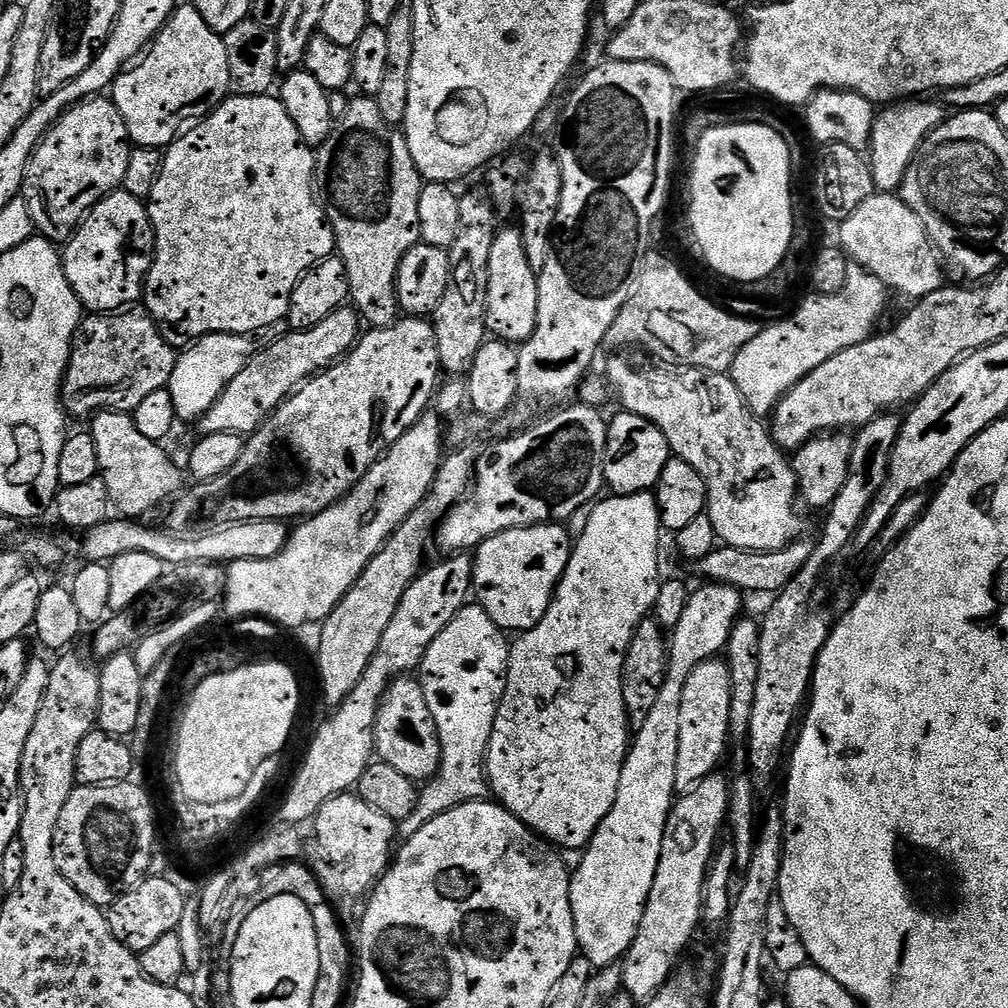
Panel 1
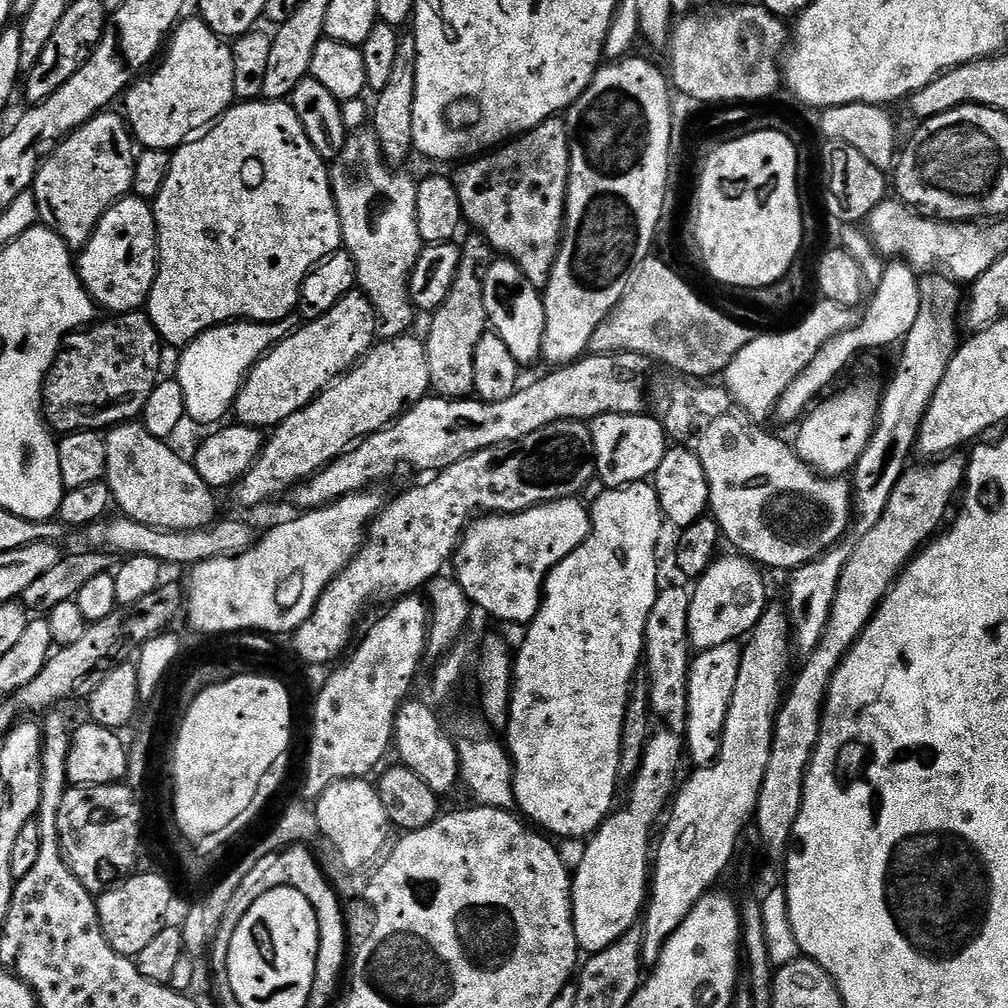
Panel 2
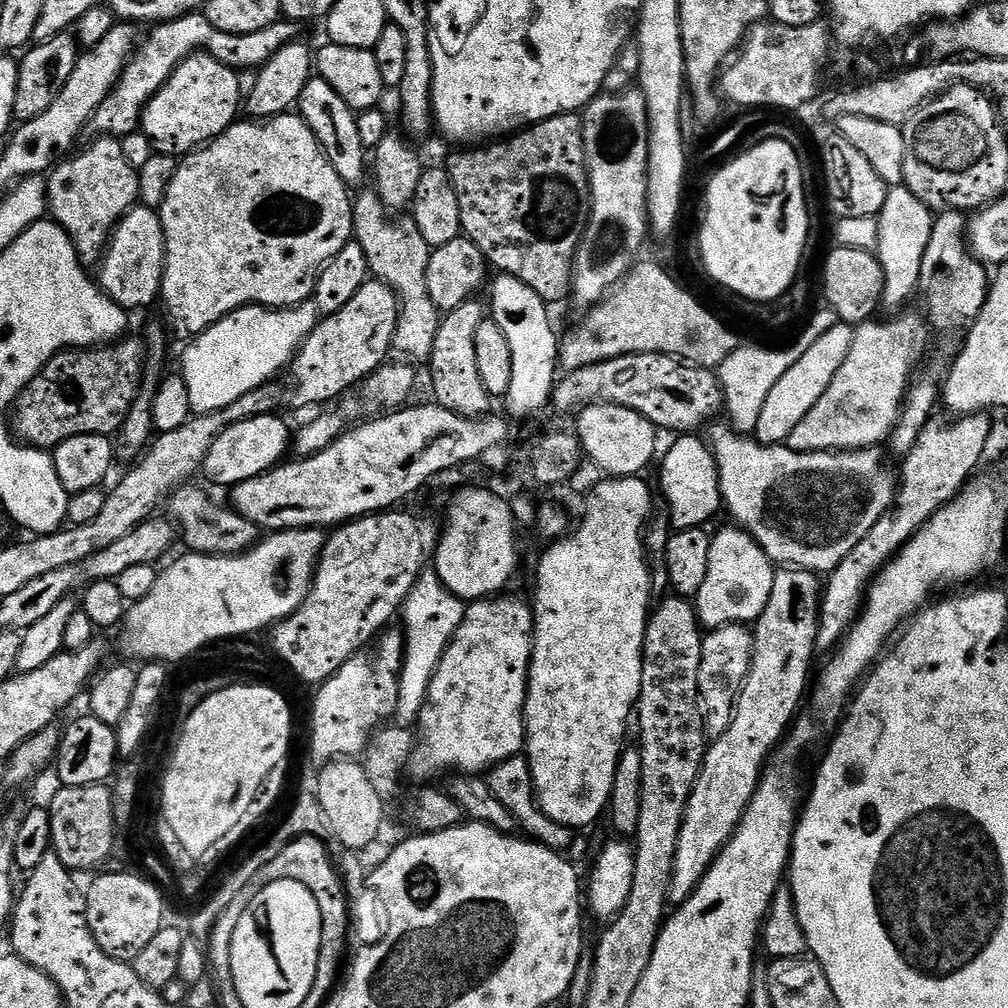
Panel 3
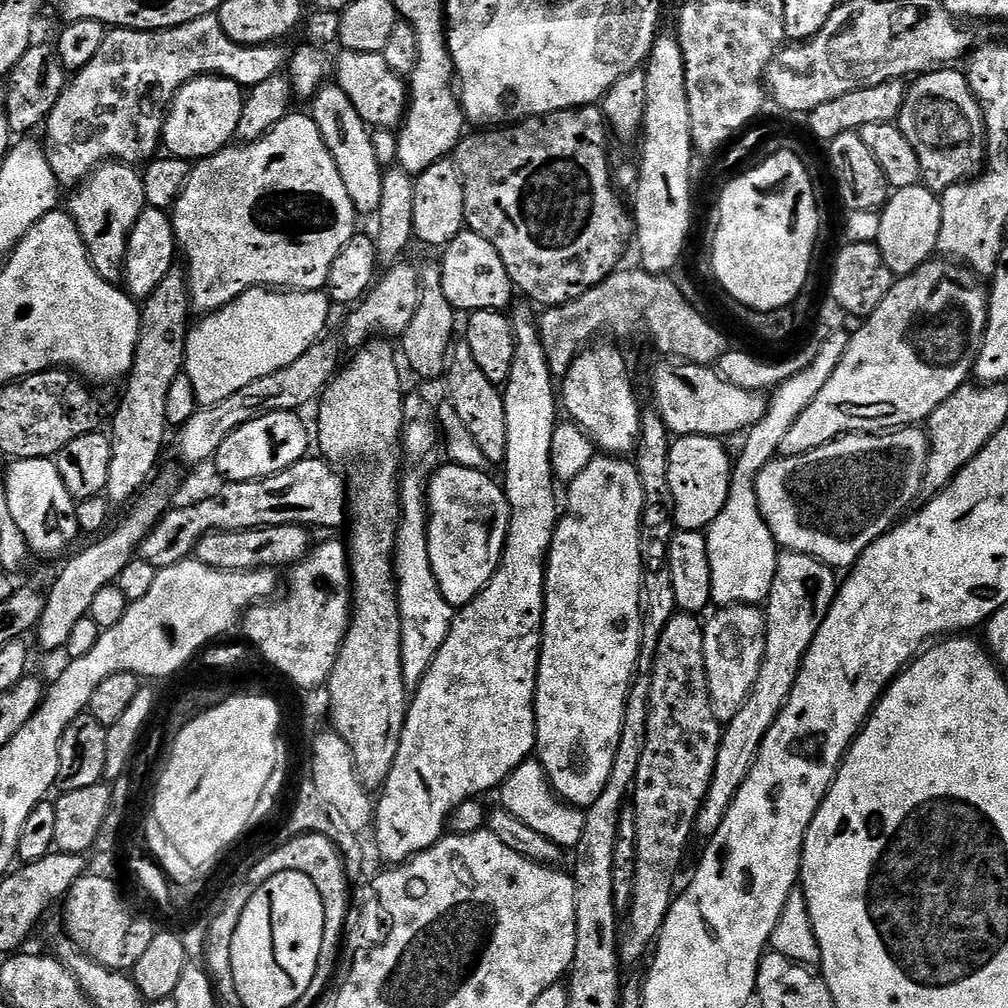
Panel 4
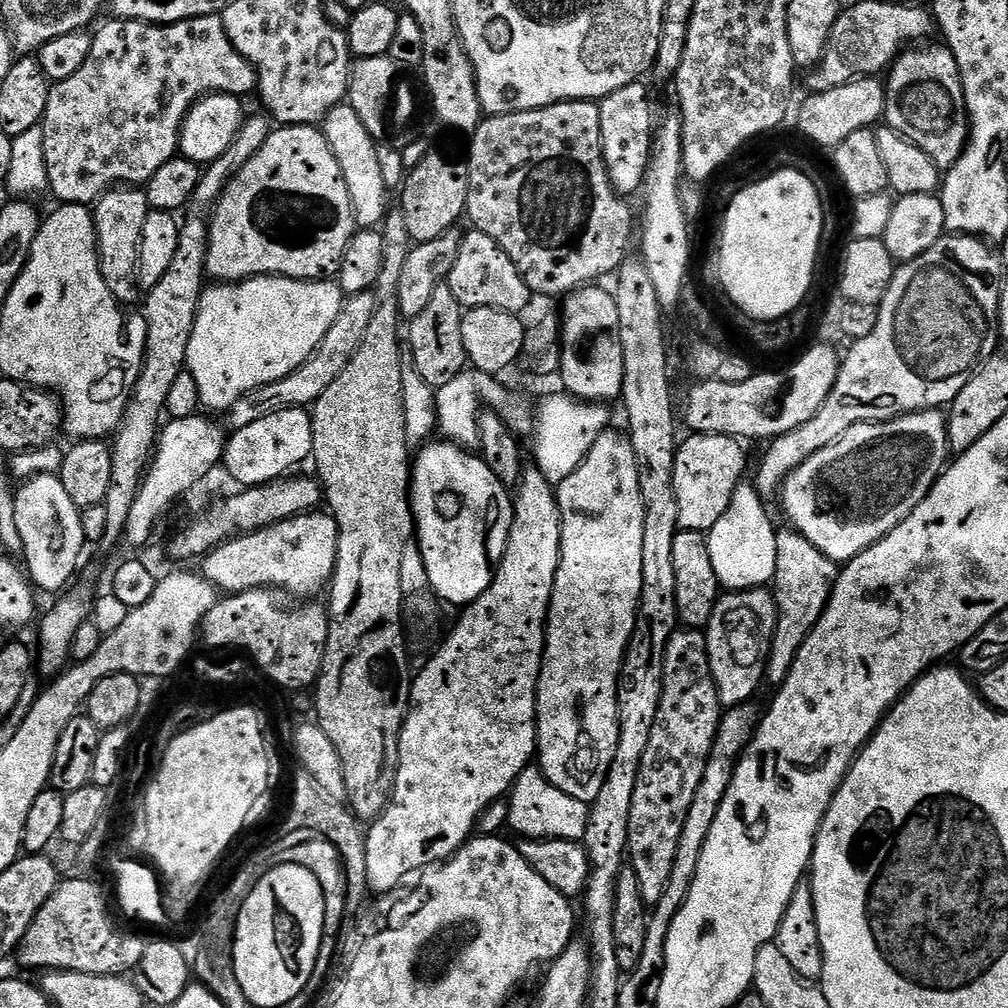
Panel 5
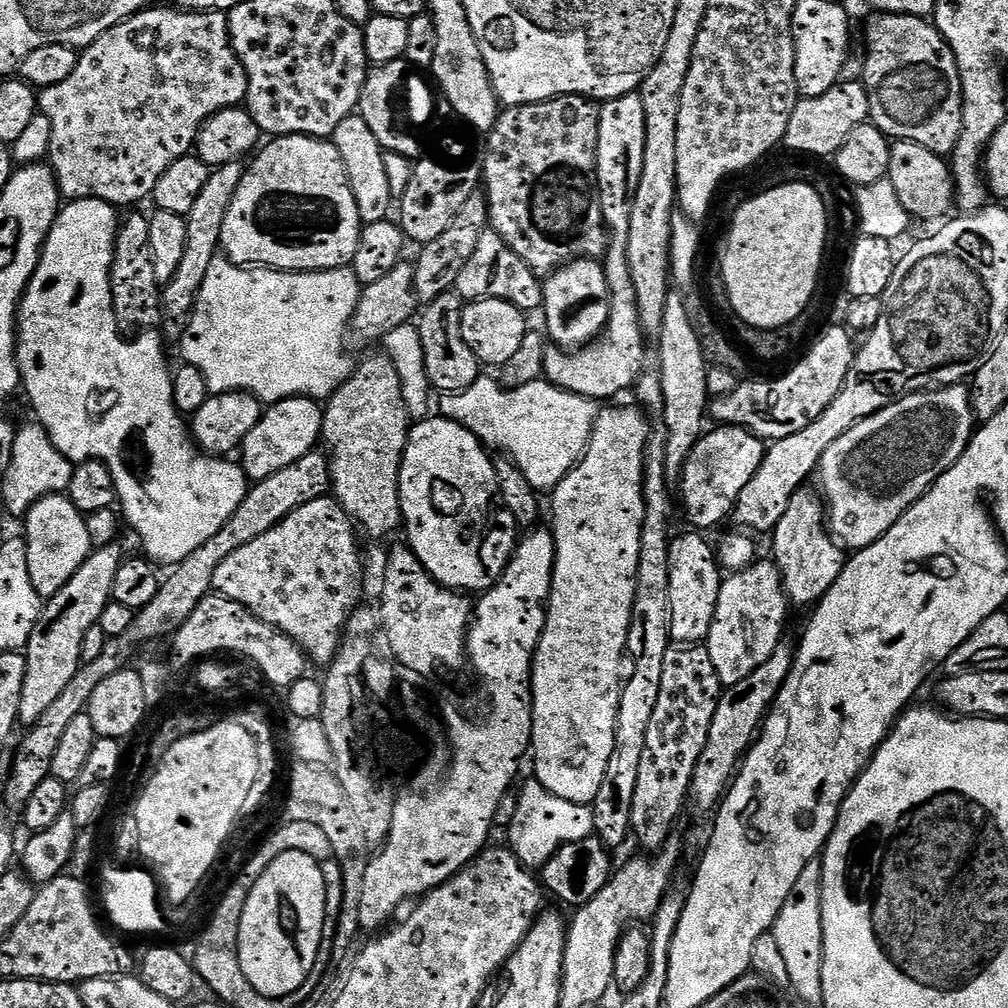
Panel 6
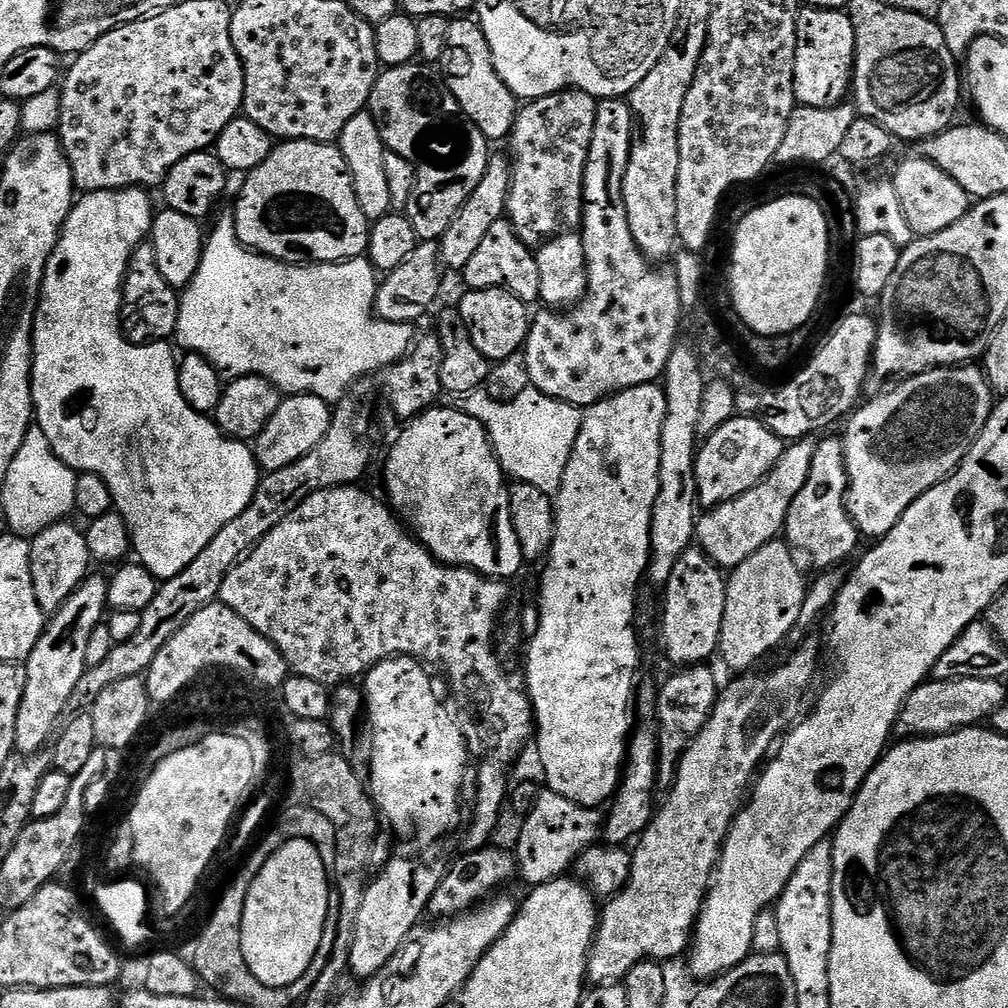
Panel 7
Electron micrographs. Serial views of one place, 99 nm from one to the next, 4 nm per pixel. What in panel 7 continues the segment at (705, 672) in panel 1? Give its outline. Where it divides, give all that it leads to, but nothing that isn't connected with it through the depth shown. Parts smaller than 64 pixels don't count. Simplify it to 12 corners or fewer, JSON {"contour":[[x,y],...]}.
{"contour":[[777,538],[731,569],[718,656],[736,674],[787,641],[809,581]]}

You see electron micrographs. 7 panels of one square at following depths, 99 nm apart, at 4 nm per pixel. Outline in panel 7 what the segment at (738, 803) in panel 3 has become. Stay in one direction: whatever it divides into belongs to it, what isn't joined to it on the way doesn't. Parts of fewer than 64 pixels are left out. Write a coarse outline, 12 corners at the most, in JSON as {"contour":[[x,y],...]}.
{"contour":[[843,439],[816,444],[782,536],[820,570],[857,555]]}

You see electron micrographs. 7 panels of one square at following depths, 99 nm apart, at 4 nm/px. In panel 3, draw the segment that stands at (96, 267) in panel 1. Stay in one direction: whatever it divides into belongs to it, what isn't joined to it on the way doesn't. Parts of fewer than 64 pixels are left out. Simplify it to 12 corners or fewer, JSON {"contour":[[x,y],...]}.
{"contour":[[157,209],[120,219],[98,265],[126,310],[160,300],[164,231]]}

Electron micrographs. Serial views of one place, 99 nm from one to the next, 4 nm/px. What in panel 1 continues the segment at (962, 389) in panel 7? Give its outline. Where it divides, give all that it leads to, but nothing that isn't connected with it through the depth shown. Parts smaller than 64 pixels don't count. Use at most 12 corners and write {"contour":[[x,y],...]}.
{"contour":[[612,368],[708,487],[727,547],[805,535],[792,460],[731,375]]}

